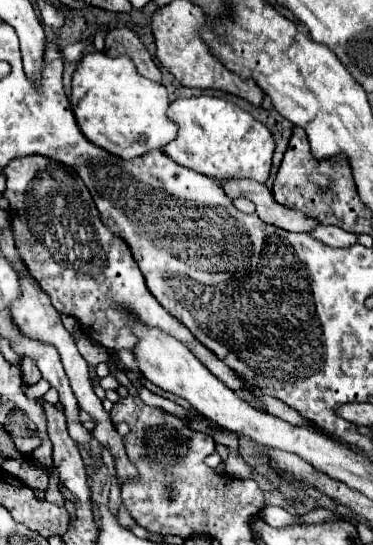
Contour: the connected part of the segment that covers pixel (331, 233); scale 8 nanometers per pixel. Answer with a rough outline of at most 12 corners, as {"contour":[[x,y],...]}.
{"contour":[[317,225],[311,237],[345,247],[357,243],[357,235],[331,225]]}

